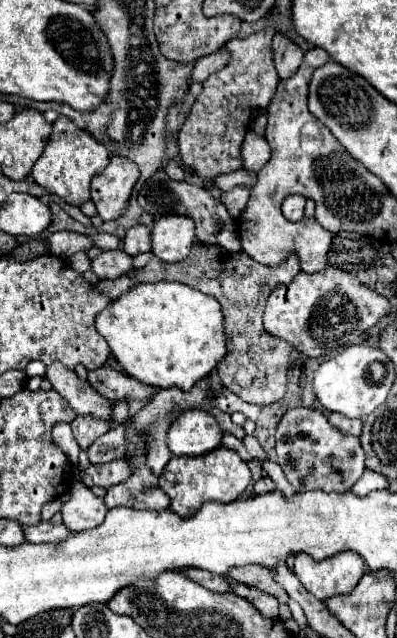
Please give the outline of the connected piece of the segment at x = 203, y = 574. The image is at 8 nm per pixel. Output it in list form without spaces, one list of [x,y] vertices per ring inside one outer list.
[[[184,569],[182,571],[184,575],[188,575],[190,579],[194,579],[196,583],[200,583],[202,587],[210,589],[210,591],[216,591],[216,593],[230,593],[232,587],[226,579],[226,575],[210,575],[208,571],[202,571],[202,569]]]

